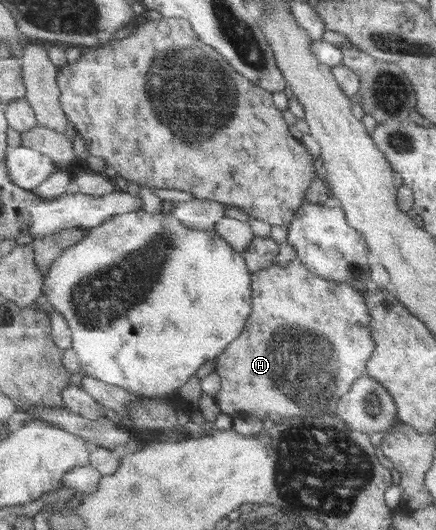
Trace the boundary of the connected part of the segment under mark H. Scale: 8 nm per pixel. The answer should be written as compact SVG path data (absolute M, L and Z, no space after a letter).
M299 257L288 266L274 263L254 272L252 289L253 311L245 329L217 358L221 389L215 399L221 412L232 420L242 416L253 416L262 421L274 419L276 425L292 417L338 414L342 397L367 373L369 359L376 349L366 293L350 283L316 275Z

